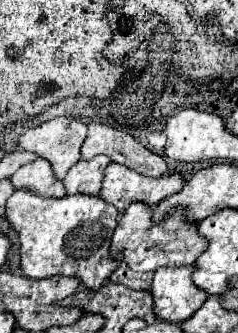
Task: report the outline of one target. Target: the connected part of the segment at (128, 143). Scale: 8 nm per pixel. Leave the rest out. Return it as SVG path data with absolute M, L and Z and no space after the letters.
M97 122L89 124L89 132L81 146L81 154L85 160L97 154L105 154L113 162L125 164L135 172L153 178L163 176L167 172L167 164L159 154L147 150L131 134L117 130L109 124L97 124Z

